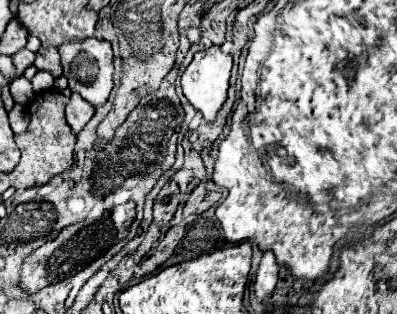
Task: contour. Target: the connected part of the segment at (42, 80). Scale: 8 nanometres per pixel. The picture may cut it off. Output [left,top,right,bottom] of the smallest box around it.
[30,72,54,92]

